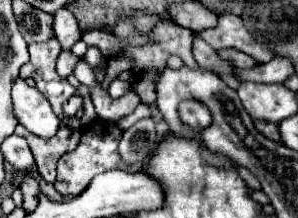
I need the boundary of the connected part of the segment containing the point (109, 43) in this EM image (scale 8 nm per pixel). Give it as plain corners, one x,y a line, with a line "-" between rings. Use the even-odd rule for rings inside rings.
99,30
85,32
85,34
83,34
83,40
85,40
89,46
99,48
105,56
117,56
117,54
121,52
121,46
123,46
123,40
119,40
117,36
109,34
109,32
99,32

